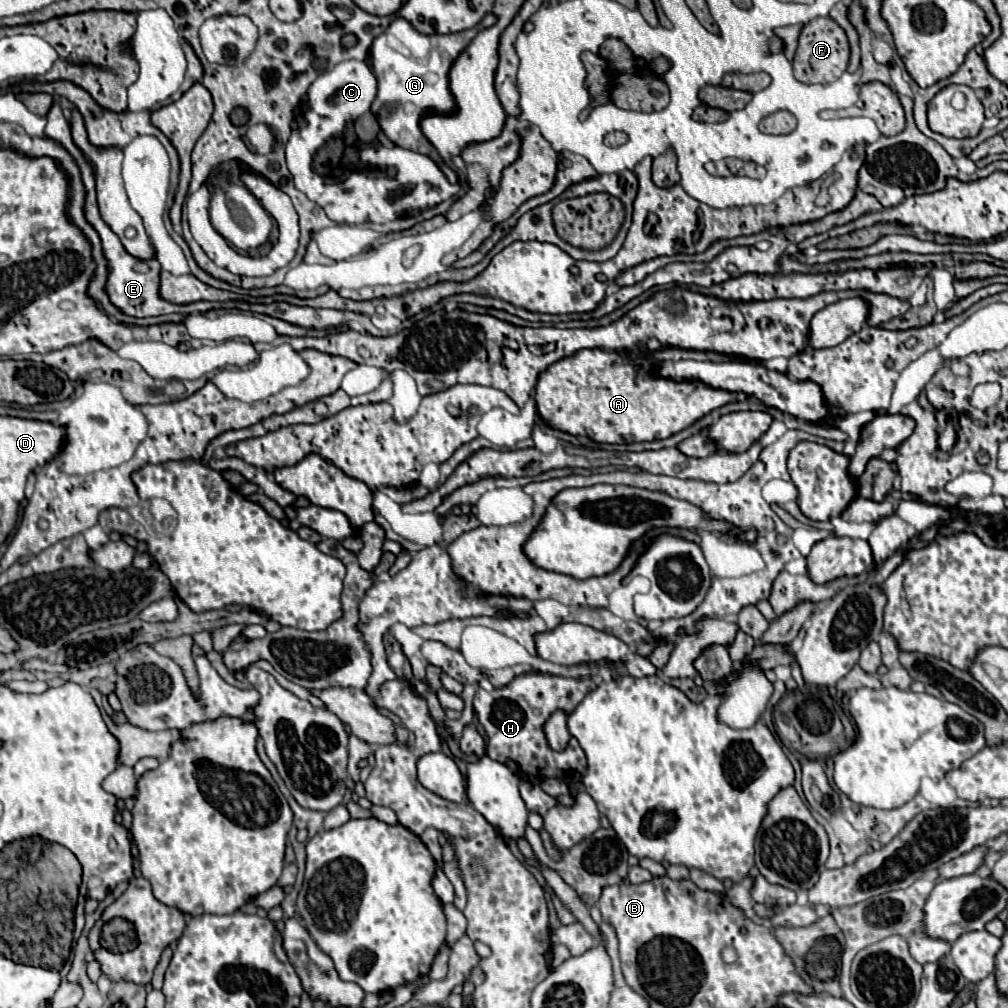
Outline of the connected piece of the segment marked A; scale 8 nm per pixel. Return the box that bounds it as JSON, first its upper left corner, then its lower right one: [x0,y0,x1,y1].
[534,349,738,441]

